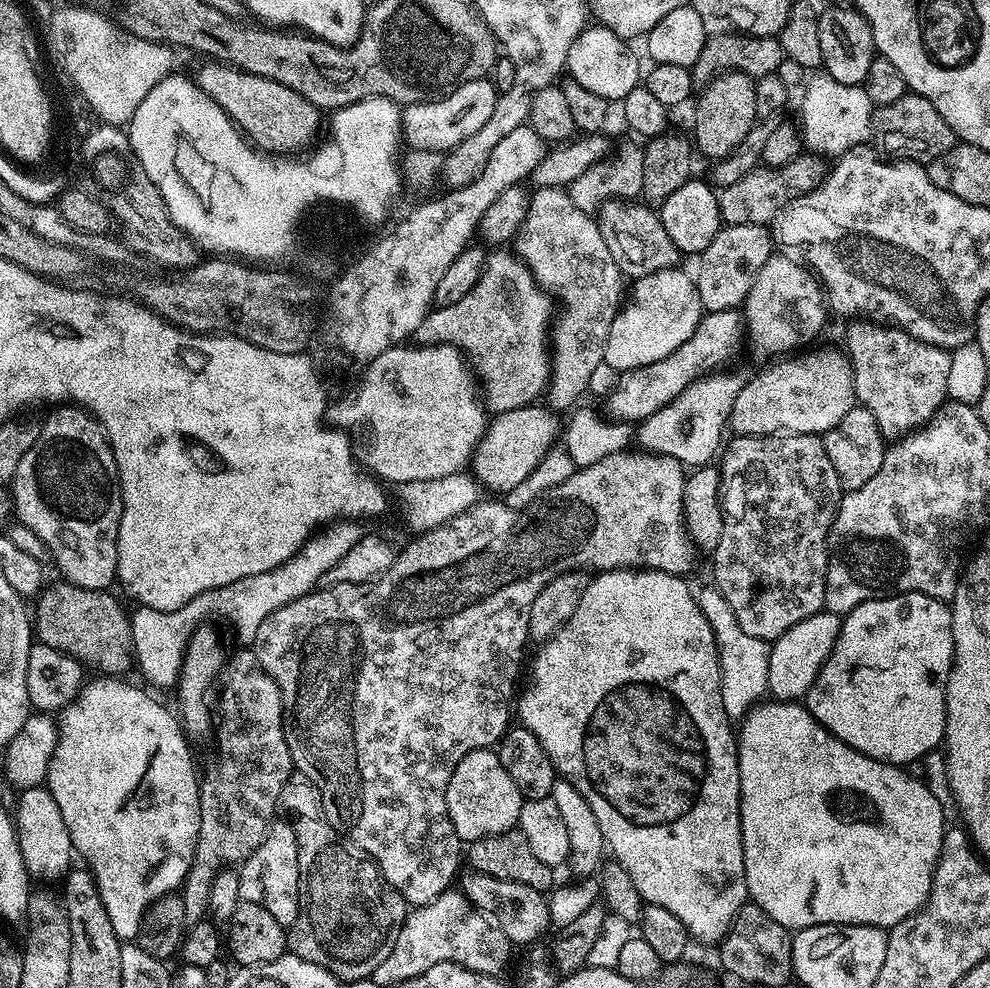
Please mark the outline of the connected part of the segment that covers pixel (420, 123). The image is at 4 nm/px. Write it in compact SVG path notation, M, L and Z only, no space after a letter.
M485 78L466 82L438 100L407 105L402 112L402 136L407 147L443 154L451 152L490 119L497 95L496 85Z

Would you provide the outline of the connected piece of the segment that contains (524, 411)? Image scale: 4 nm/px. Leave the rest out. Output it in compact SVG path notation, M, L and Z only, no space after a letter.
M540 402L528 404L518 410L506 410L505 412L493 415L490 423L485 427L484 436L476 447L476 453L474 453L470 461L471 471L476 479L480 481L481 485L485 489L490 488L494 491L491 493L505 494L514 490L520 482L525 482L526 478L533 474L538 464L546 458L547 452L552 450L557 443L556 435L558 437L561 435L562 420L560 422L559 418L555 415L559 416L551 407L545 406Z

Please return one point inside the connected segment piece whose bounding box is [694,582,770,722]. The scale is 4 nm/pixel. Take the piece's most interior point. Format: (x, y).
(744, 660)

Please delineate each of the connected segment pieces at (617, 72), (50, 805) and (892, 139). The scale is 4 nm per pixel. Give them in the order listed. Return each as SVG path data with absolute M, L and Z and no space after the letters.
M603 26L585 27L584 31L574 38L574 46L570 46L566 72L575 83L586 86L586 90L594 90L602 98L610 102L623 102L626 94L634 90L642 80L640 60L632 53L632 48L625 37L614 34L614 30Z
M47 787L25 788L19 793L14 813L16 837L22 850L24 865L29 877L36 882L59 881L74 864L74 849L66 822L58 811L58 802L48 793Z
M905 94L890 105L877 107L872 113L872 135L889 157L917 162L938 158L958 143L950 126L946 126L946 118L942 118L926 98L915 94Z

